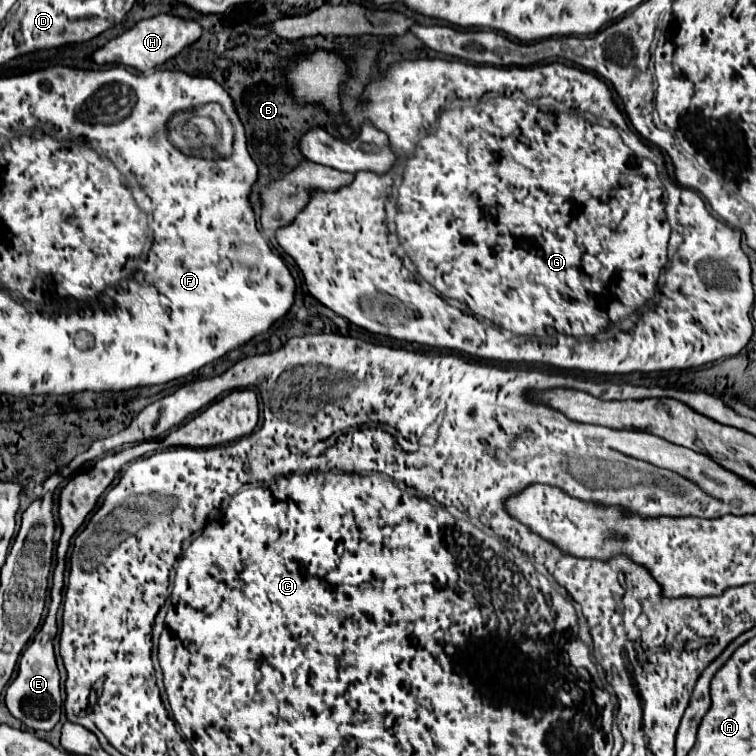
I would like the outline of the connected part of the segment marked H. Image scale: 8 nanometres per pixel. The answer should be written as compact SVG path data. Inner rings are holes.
M159 13L155 17L141 19L131 29L127 29L123 35L107 41L101 49L97 49L93 53L93 61L97 61L99 65L121 63L121 65L135 67L137 71L151 71L153 67L175 57L183 47L195 43L201 37L201 33L203 33L203 27L197 21L181 19L181 17L175 17L169 13Z

